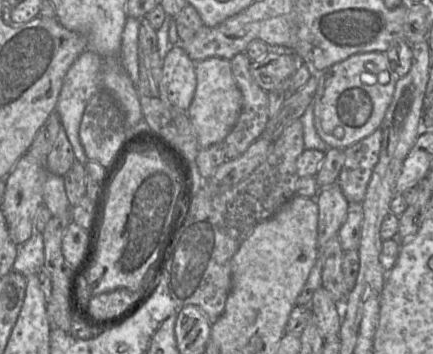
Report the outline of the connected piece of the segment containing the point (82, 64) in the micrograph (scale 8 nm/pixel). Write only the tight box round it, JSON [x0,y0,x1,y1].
[56,50,106,164]

